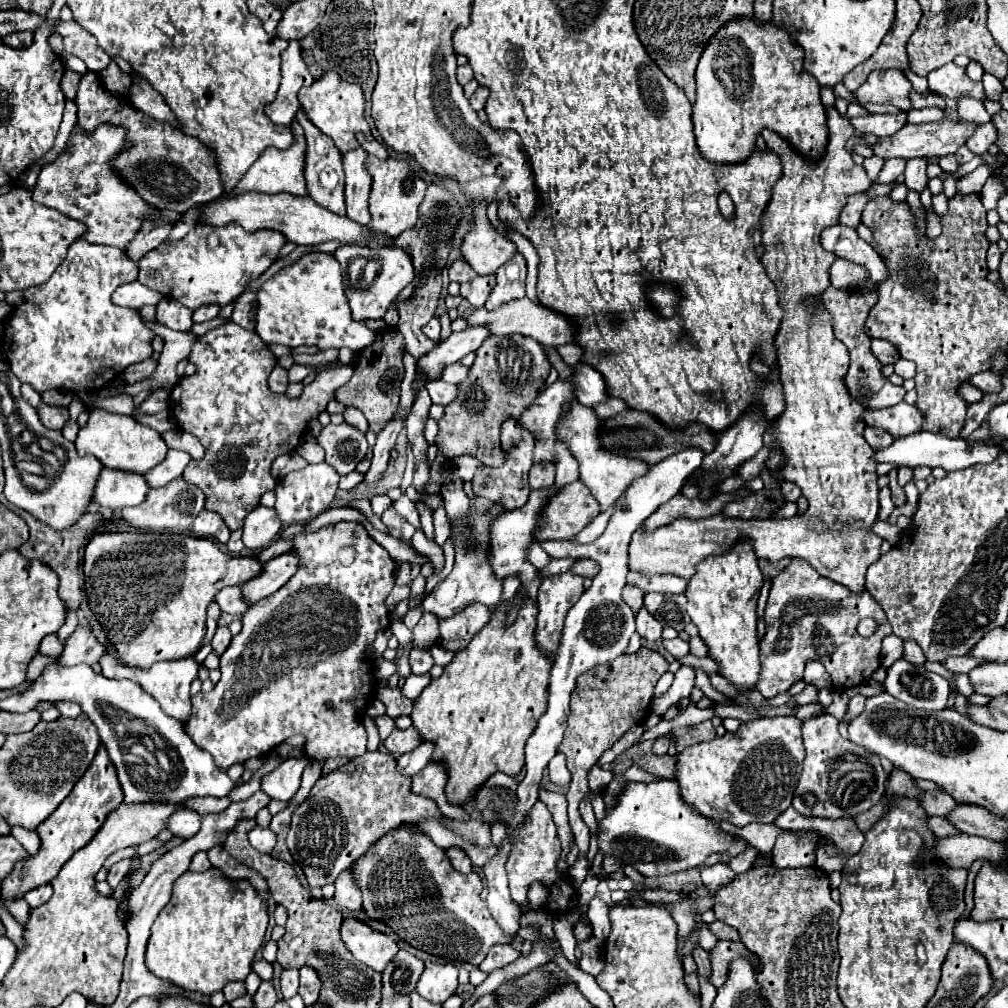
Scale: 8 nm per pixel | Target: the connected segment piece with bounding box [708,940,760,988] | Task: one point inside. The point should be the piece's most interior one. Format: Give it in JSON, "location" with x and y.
{"location":[720,956]}

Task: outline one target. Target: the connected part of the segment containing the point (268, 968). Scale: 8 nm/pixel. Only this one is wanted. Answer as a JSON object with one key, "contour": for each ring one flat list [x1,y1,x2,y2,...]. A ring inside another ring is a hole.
{"contour":[[256,960,252,970,260,976,260,980,272,980,272,964,268,964,266,960]]}

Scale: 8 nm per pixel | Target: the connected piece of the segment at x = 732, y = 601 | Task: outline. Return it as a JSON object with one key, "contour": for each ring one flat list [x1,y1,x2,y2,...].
{"contour":[[742,544,742,548,734,548,734,552,726,552,726,556,716,556,714,560,706,560,698,566,698,572,688,580,686,598,688,598,688,614,692,622,698,626,698,634,708,646,708,656,718,664,718,674,724,676,730,684,734,684,740,692,750,692,756,688,760,676,760,638,756,634,758,624,758,596,764,584,762,572,758,568,758,560,754,560,754,552]]}

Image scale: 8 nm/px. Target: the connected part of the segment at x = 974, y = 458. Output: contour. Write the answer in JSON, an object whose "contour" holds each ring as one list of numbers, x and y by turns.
{"contour":[[920,432,912,434,908,438,898,438,890,448,874,452,874,458,878,462,890,462,890,464,900,464,900,466,930,466,930,468,944,468,944,470,962,470,974,464,990,464,994,462,1002,452,1006,452,998,442,968,442,964,438,948,438,942,434,932,434,932,432]]}

